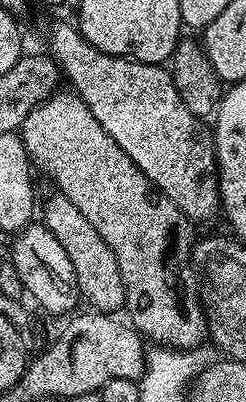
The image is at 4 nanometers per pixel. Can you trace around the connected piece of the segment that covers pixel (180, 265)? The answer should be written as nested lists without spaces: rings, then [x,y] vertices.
[[[56,91],[49,99],[45,99],[29,115],[25,115],[21,136],[25,143],[25,151],[31,156],[31,164],[52,181],[54,188],[63,193],[93,223],[97,235],[109,243],[109,251],[117,259],[117,267],[121,267],[121,279],[125,287],[125,313],[128,313],[130,324],[140,337],[163,347],[180,349],[200,348],[202,341],[208,340],[207,320],[203,314],[203,305],[199,301],[199,279],[195,275],[195,266],[191,264],[191,246],[196,240],[193,222],[171,202],[151,180],[145,176],[109,139],[105,127],[93,119],[93,111],[85,107],[85,103],[74,91]]]

